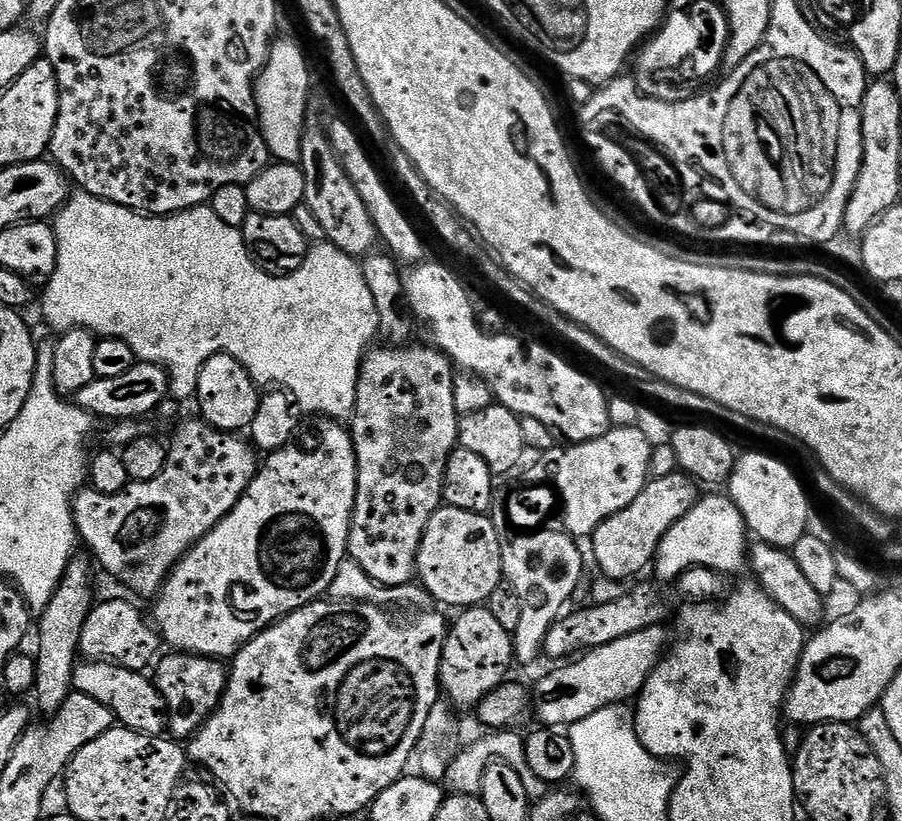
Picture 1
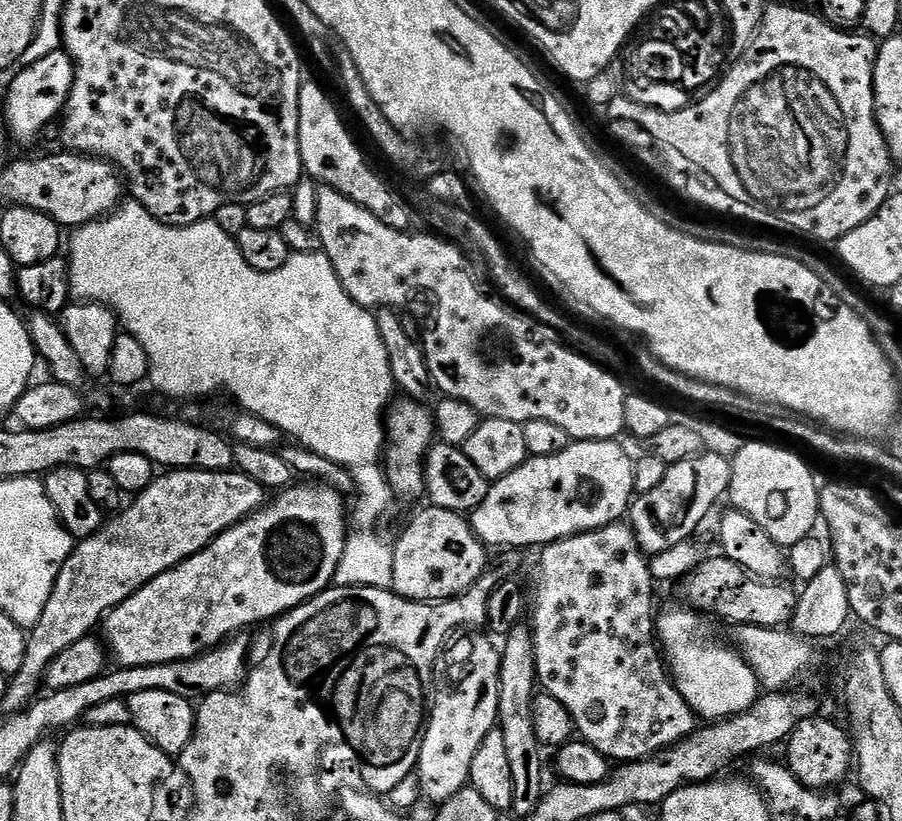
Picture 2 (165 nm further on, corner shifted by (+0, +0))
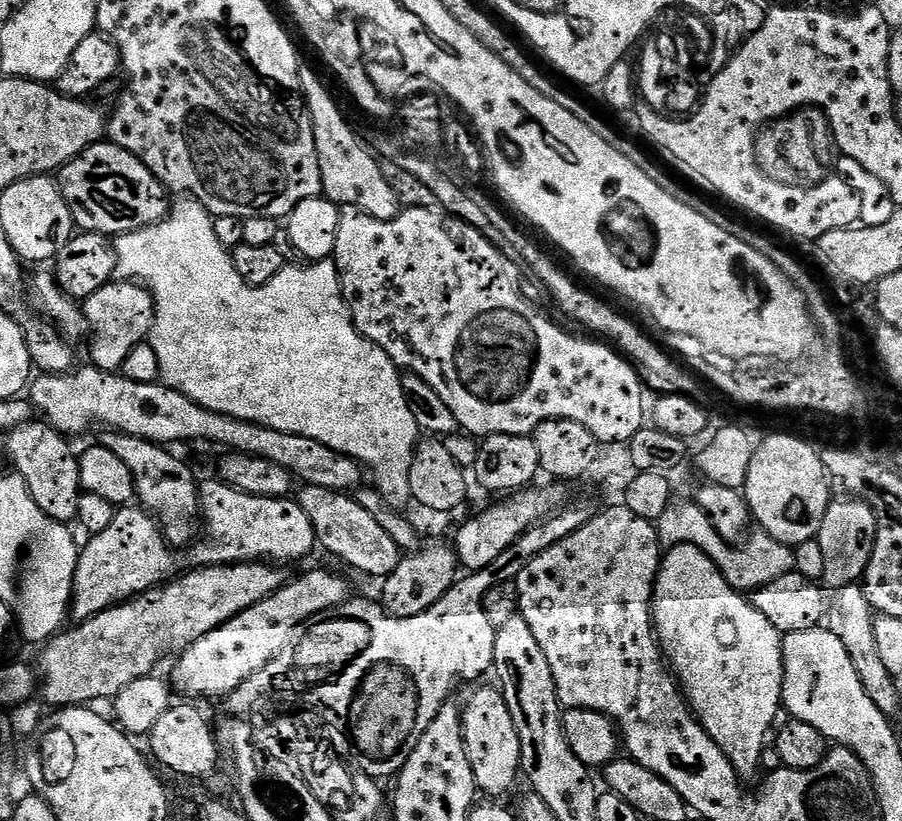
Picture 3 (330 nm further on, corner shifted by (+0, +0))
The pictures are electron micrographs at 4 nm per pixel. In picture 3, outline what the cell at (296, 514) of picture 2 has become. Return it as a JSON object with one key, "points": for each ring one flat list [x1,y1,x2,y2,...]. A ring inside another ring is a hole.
{"points":[[237,562,231,566,200,566,196,572,188,572,184,577,173,579,163,586,157,586,139,596,117,603,115,606,92,616,89,620,77,623,76,628,69,627,52,637,43,645,44,653,40,656,38,672,42,677,38,692,53,709,88,706,91,700,115,698,130,682,143,676,151,676,157,671,156,663,175,657,185,652,198,638,210,634,242,610,262,602,274,594,286,582,286,576,279,572,279,567,268,562]]}

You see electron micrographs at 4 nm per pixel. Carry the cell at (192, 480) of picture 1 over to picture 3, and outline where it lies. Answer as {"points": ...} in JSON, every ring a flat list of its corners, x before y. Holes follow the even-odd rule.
{"points":[[29,422,7,433,4,452,13,464,15,475,21,476,38,506,50,518,72,522,78,514,82,495,80,486,80,461,77,449,72,449,69,437,47,422]]}

